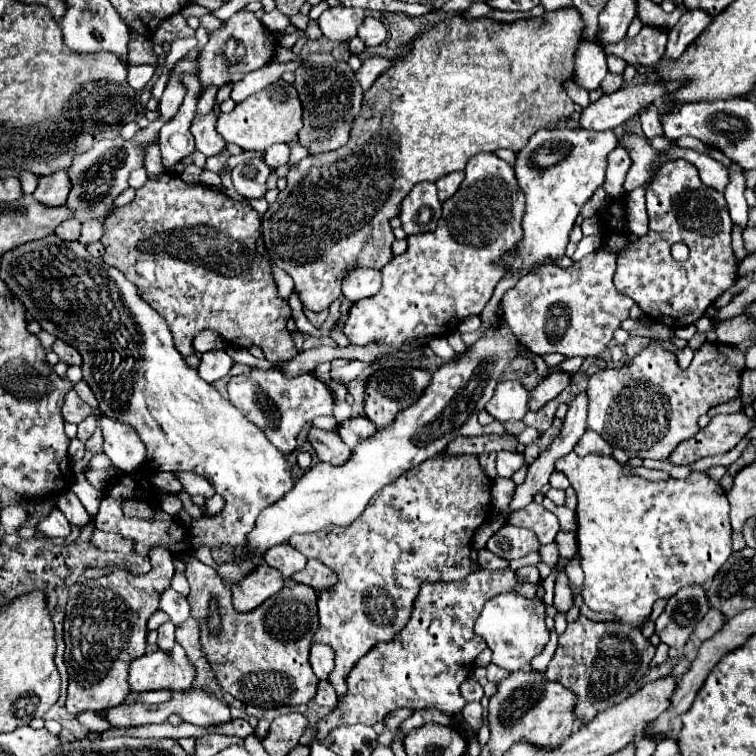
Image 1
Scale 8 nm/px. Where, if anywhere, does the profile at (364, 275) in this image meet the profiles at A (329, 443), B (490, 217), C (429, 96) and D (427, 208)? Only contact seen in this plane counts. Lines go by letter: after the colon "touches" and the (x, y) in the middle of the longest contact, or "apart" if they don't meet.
A: apart
B: touches (376, 292)
C: touches (347, 275)
D: apart

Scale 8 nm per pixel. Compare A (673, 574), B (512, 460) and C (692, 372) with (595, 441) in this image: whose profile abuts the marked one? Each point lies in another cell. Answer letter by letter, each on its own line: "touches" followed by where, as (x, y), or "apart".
A: touches (591, 454)
B: apart
C: touches (601, 437)

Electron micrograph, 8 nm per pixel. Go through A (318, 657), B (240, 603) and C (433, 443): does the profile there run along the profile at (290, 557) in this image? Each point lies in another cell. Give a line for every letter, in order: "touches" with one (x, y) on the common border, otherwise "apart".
A: apart
B: touches (274, 568)
C: touches (272, 546)

